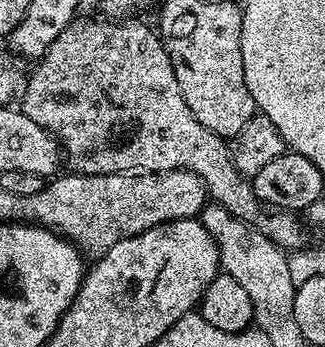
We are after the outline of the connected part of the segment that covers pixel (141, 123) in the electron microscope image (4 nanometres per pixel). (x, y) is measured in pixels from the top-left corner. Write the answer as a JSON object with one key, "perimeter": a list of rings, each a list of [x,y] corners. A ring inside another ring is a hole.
{"perimeter":[[[74,18],[67,30],[51,42],[34,67],[38,68],[28,73],[19,97],[20,112],[27,114],[31,122],[43,126],[43,130],[47,130],[57,141],[67,157],[67,164],[69,160],[73,167],[70,169],[82,176],[102,176],[112,172],[193,172],[205,183],[206,193],[216,203],[235,214],[235,218],[255,226],[259,234],[267,234],[271,242],[286,250],[306,247],[306,225],[301,220],[302,225],[297,221],[298,213],[264,204],[255,194],[252,179],[239,174],[233,164],[233,153],[226,137],[207,130],[207,126],[191,114],[191,106],[187,106],[187,98],[183,98],[179,78],[175,78],[171,58],[161,44],[160,35],[134,18],[81,19]]]}

